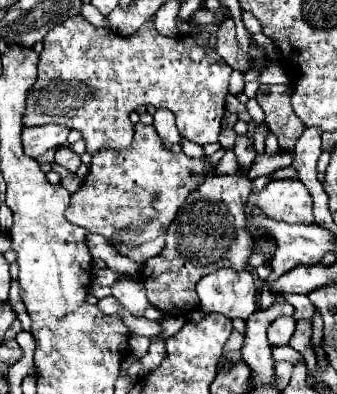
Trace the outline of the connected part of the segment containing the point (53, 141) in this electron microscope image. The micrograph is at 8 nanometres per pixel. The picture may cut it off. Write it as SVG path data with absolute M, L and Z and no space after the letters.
M44 124L44 126L32 126L24 128L22 132L22 142L24 142L24 152L32 158L38 158L50 148L58 148L66 144L70 128L62 124Z

